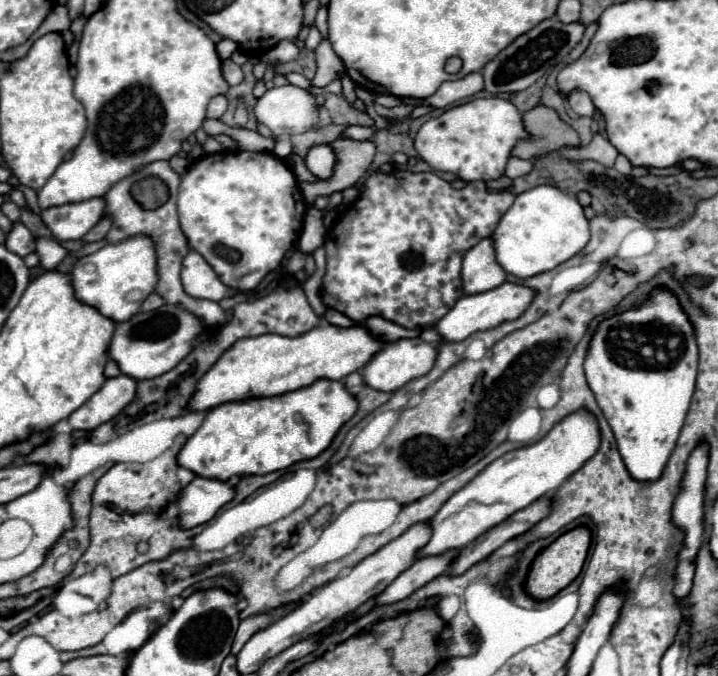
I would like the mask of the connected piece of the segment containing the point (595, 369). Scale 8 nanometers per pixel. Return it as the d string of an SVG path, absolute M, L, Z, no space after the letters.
M655 288L641 306L601 320L589 342L585 356L585 376L589 388L593 390L595 400L615 434L617 448L629 476L637 482L655 482L663 474L663 468L677 444L695 390L698 352L695 328L677 294L667 288Z

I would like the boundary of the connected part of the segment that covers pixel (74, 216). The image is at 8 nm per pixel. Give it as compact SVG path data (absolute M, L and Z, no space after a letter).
M23 185L19 189L24 193L28 207L41 217L57 242L83 238L103 218L103 198L91 198L85 202L65 204L42 212L36 191Z

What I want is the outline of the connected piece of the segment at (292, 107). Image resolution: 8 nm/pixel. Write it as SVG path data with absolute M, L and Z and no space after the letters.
M287 84L267 90L257 100L253 114L273 136L293 136L317 124L317 102L307 90Z

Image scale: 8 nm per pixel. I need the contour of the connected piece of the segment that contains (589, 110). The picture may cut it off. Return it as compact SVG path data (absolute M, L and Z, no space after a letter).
M573 90L567 96L567 102L569 102L571 110L577 112L579 116L593 116L593 112L595 112L595 106L593 106L589 94L583 92L583 90Z

